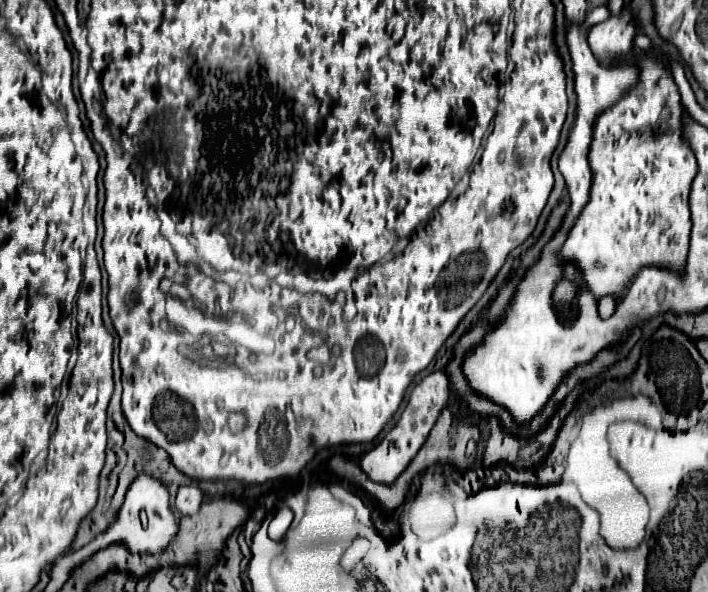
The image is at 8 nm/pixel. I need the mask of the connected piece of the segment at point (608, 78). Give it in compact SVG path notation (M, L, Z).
M600 5L594 7L586 13L584 23L568 23L566 25L566 45L568 45L568 53L572 57L572 71L574 71L574 79L580 79L580 95L578 95L578 107L592 107L592 119L596 119L596 115L600 115L600 111L604 107L608 107L608 103L616 103L616 99L620 99L620 95L624 91L628 91L628 87L632 87L632 83L636 83L636 65L630 61L624 61L622 65L614 65L614 67L606 67L602 63L598 63L598 59L592 55L590 45L588 45L588 33L590 29L608 19L610 11Z

